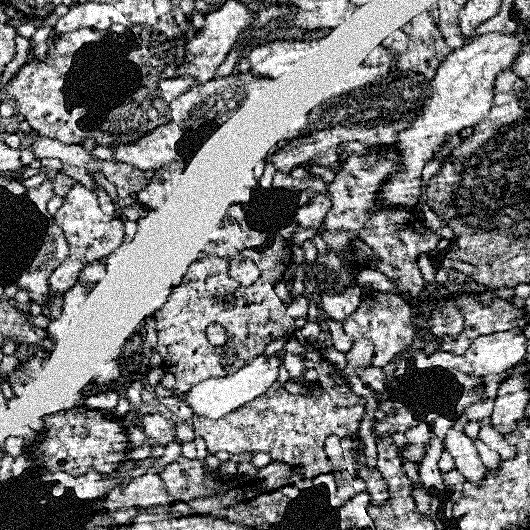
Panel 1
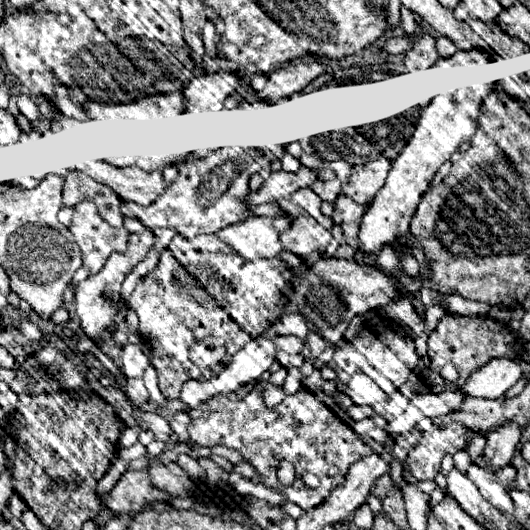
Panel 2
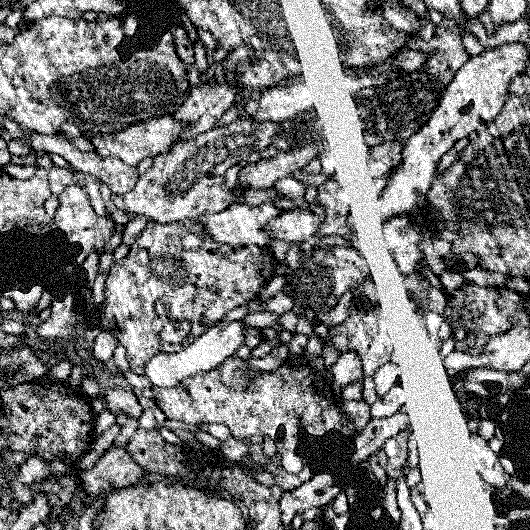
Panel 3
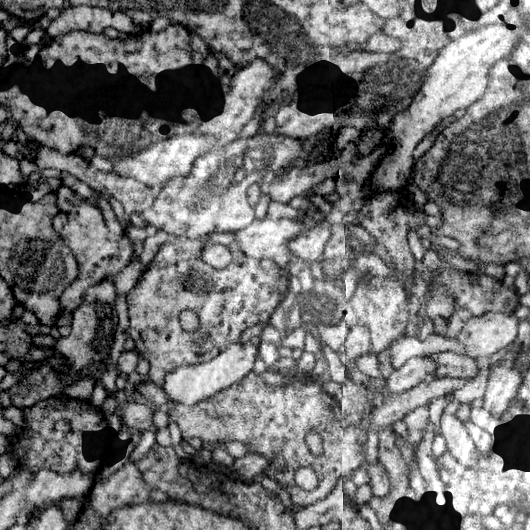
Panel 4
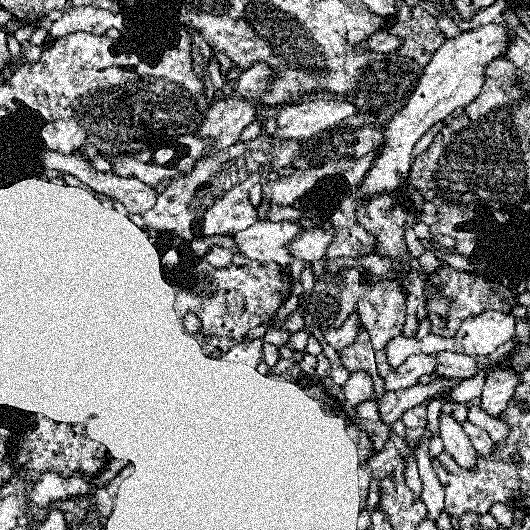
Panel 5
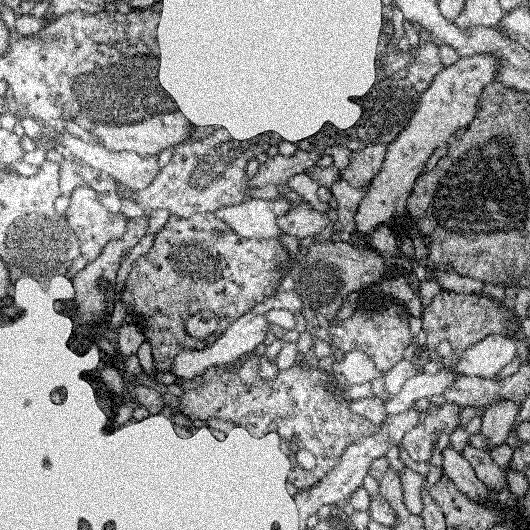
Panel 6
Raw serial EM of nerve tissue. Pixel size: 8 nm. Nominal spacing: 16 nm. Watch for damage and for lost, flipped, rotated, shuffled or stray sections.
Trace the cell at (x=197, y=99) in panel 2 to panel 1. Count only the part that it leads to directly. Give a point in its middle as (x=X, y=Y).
(x=204, y=55)

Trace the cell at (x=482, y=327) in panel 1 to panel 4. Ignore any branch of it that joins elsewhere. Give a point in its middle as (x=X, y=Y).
(x=473, y=297)

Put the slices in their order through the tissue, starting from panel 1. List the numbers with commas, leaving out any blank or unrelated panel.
1, 4, 5, 3, 6, 2

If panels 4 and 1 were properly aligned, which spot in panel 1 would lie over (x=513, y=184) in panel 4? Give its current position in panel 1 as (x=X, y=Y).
(x=529, y=211)

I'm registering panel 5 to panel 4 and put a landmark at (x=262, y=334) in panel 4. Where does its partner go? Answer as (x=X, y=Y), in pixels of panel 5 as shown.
(x=264, y=335)

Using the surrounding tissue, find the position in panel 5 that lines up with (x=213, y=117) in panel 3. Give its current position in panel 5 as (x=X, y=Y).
(x=232, y=135)

